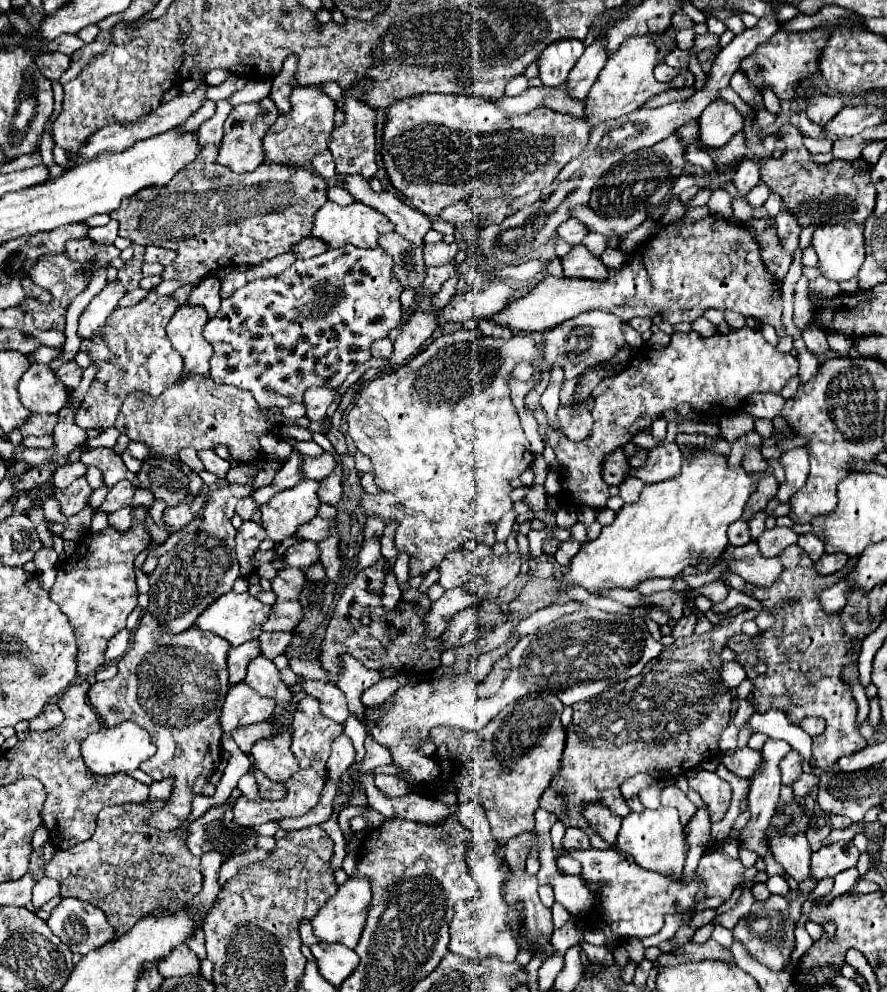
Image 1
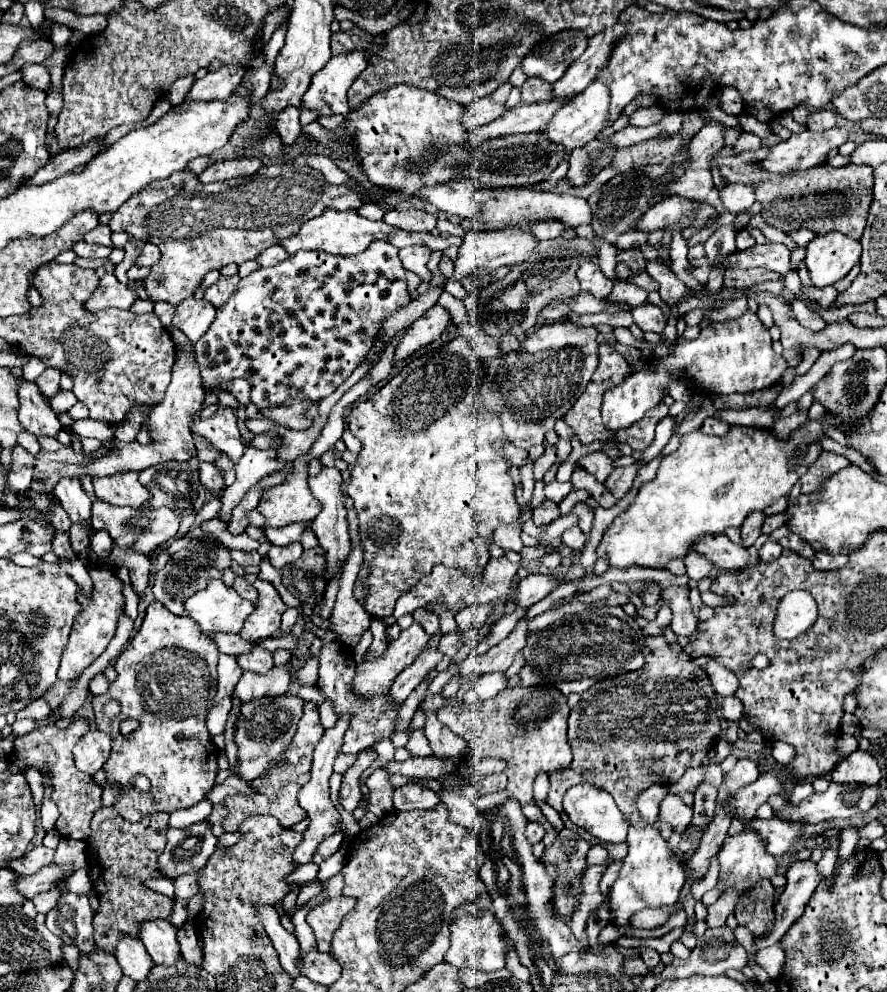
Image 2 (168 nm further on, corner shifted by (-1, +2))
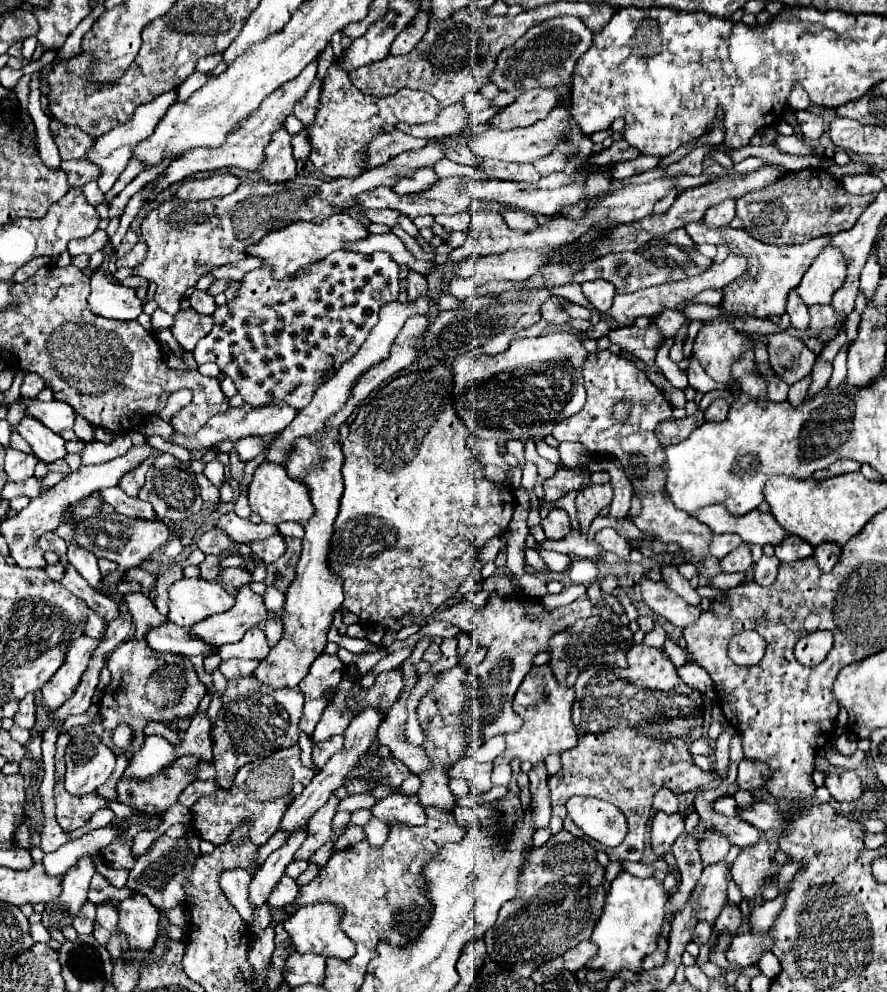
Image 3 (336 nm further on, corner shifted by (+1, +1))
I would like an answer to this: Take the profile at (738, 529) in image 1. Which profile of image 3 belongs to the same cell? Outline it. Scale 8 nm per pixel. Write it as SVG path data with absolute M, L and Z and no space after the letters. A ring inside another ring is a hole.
M734 533L715 534L711 539L711 555L717 559L723 559L725 555L729 555L731 551L735 551L735 547L739 547L743 541L741 537Z

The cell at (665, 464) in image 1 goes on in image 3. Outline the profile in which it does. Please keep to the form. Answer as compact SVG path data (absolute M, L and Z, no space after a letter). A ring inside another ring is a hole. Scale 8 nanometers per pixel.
M593 485L585 487L577 495L577 519L581 523L581 533L589 531L591 521L599 515L603 507L607 507L613 499L613 487L611 485Z

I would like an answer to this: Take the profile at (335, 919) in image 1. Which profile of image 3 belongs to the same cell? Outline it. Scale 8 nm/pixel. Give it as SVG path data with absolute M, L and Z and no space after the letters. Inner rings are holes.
M319 903L319 905L297 909L283 923L283 929L289 933L291 941L295 943L295 949L301 953L317 953L323 957L351 959L355 955L355 943L339 929L339 921L341 921L341 915L331 903Z

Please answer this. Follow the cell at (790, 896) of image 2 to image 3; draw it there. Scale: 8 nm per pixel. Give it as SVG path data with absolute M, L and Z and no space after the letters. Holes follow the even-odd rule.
M751 931L735 935L735 939L729 945L727 951L727 961L737 967L751 967L755 961L761 959L763 951L773 947L771 937L763 935L753 935Z

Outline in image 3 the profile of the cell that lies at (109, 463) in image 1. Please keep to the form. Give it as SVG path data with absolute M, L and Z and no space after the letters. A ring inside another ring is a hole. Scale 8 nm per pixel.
M111 487L111 489L103 489L101 491L103 499L121 515L127 515L127 517L135 517L135 519L147 519L147 521L155 521L157 515L151 507L151 503L145 503L141 499L133 499L133 497L127 497L123 493L123 489L119 487Z

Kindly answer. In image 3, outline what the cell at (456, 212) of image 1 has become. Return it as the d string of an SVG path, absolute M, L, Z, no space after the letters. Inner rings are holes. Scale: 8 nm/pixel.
M363 209L363 211L357 211L359 215L363 213L371 223L383 223L387 227L393 227L397 225L397 217L401 213L395 213L395 211L369 211L369 209Z

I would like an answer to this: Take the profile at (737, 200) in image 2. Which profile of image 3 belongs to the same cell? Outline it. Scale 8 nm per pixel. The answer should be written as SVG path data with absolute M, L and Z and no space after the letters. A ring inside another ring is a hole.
M727 199L715 207L709 207L703 215L703 223L707 223L707 227L715 229L715 227L725 227L733 221L735 217L735 201Z

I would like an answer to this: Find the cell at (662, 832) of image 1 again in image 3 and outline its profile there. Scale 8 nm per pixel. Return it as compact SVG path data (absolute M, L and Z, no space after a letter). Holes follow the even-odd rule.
M627 871L621 873L609 889L609 895L605 899L603 915L591 935L591 943L597 945L597 955L593 955L585 969L603 969L603 971L621 971L629 969L633 973L641 973L643 959L651 955L657 949L659 931L665 919L665 903L669 901L669 895L665 887L649 879L639 879L635 875L629 875Z

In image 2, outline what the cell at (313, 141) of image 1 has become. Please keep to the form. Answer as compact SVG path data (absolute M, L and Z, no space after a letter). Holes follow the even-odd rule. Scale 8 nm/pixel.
M355 50L349 54L333 56L325 68L321 68L301 98L301 108L317 112L317 116L347 114L347 90L353 80L365 70L369 50Z

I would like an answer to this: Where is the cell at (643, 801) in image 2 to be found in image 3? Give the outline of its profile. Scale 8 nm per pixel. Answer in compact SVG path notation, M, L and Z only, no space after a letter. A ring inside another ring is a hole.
M659 789L659 793L655 795L655 801L653 801L653 809L655 811L665 811L665 813L677 813L677 809L679 809L677 795L673 791Z

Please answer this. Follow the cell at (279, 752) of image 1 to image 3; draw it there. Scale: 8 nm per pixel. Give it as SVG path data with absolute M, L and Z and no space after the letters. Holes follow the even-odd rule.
M253 675L227 681L227 689L221 693L221 711L211 729L213 739L213 765L215 783L219 789L231 787L239 767L263 759L279 749L287 749L299 739L299 717L303 709L303 693L299 687L273 689L259 683Z

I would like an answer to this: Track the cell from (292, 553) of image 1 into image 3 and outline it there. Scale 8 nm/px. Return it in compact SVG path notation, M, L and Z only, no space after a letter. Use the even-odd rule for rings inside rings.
M271 535L271 539L263 539L259 543L251 543L251 551L255 555L259 555L265 563L273 563L275 559L279 559L279 555L283 555L285 541L283 541L281 535Z

